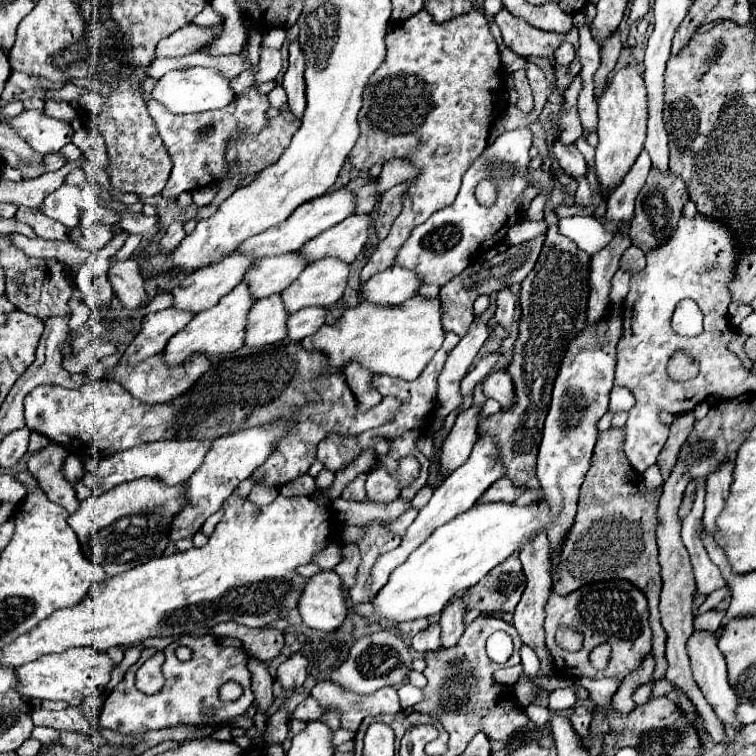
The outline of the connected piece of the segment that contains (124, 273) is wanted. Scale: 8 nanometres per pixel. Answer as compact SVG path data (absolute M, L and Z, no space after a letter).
M134 259L128 261L114 261L108 269L108 279L116 297L122 301L126 309L140 309L146 291L144 291L144 277L140 275L138 263Z

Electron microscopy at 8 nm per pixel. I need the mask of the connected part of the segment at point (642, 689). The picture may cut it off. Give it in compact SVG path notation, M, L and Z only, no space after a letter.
M644 683L632 693L632 699L636 705L644 705L650 699L650 695L652 695L652 683Z

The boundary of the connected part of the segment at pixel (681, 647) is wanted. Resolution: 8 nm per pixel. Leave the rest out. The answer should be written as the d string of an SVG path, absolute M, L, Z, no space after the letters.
M682 461L676 463L676 467L672 469L668 481L664 483L664 491L660 497L660 505L658 505L658 547L660 547L660 575L664 581L662 587L662 597L660 597L660 615L662 615L662 627L668 633L668 641L666 641L666 659L668 659L668 671L666 671L666 679L672 681L682 693L686 693L690 697L690 701L694 703L700 719L704 721L704 731L718 743L726 743L728 737L724 733L724 725L720 723L720 719L716 717L716 713L712 711L712 707L708 705L708 701L704 699L700 687L696 685L696 681L692 679L692 669L690 669L690 661L686 655L686 641L692 635L692 595L696 593L696 583L692 577L692 565L690 565L690 557L688 551L684 549L684 543L680 539L680 517L678 517L678 507L682 503L682 495L684 489L688 485L690 477L686 471L686 465Z

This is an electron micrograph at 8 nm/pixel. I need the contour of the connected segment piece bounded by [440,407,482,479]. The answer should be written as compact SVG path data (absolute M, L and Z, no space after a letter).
M470 407L466 411L462 411L450 431L450 435L446 437L446 441L442 443L442 451L440 451L440 461L442 461L442 469L440 469L440 477L448 477L454 469L458 469L472 453L474 441L478 441L478 421L480 421L480 411L482 407Z

